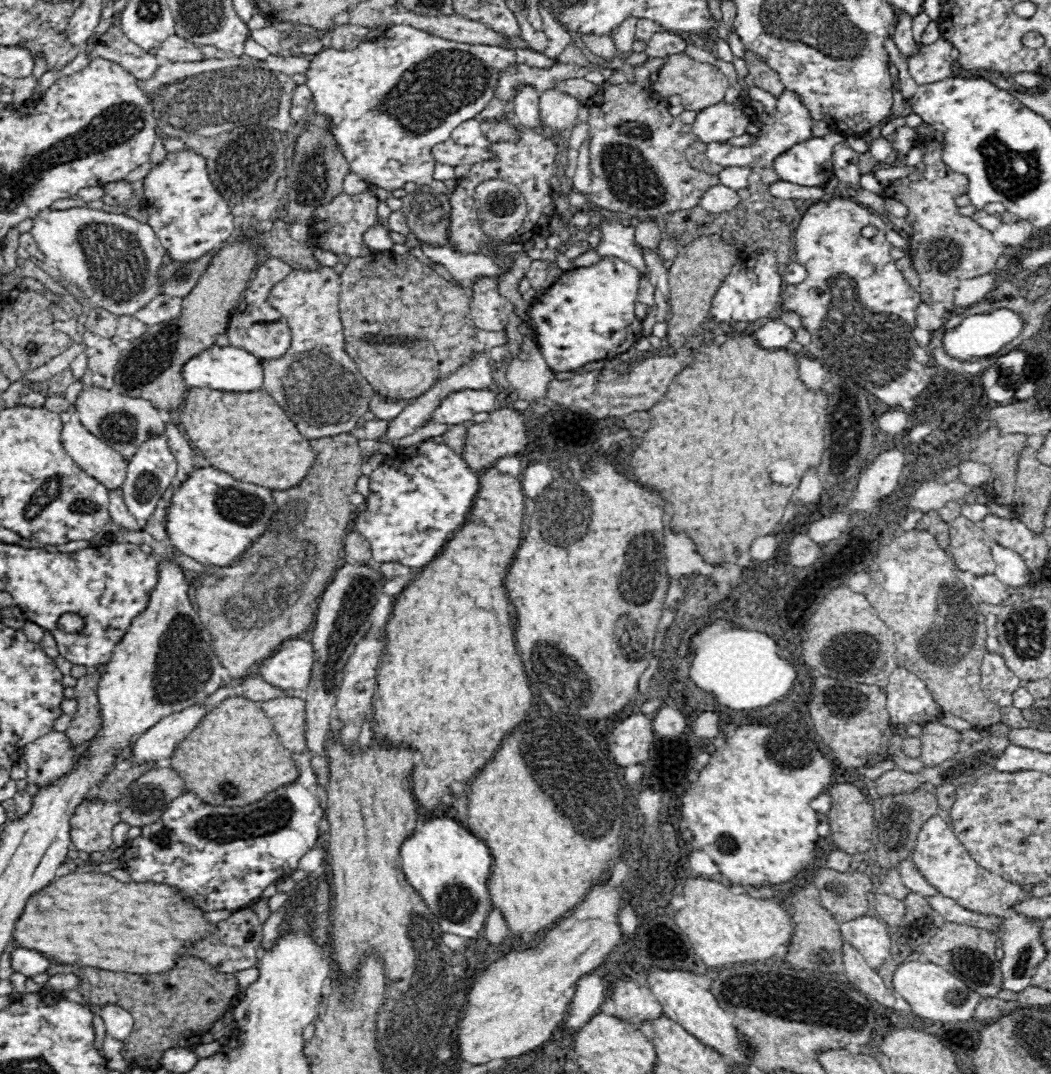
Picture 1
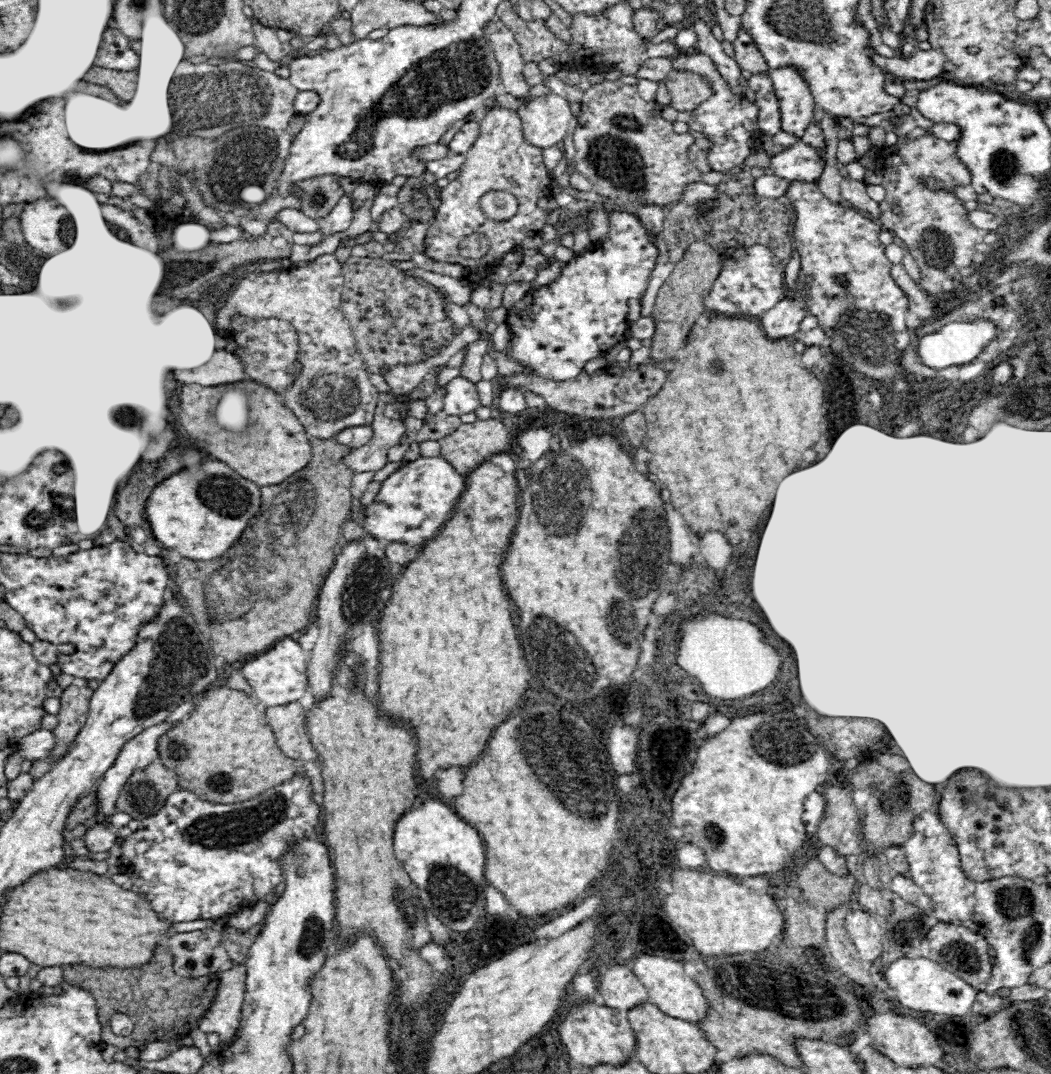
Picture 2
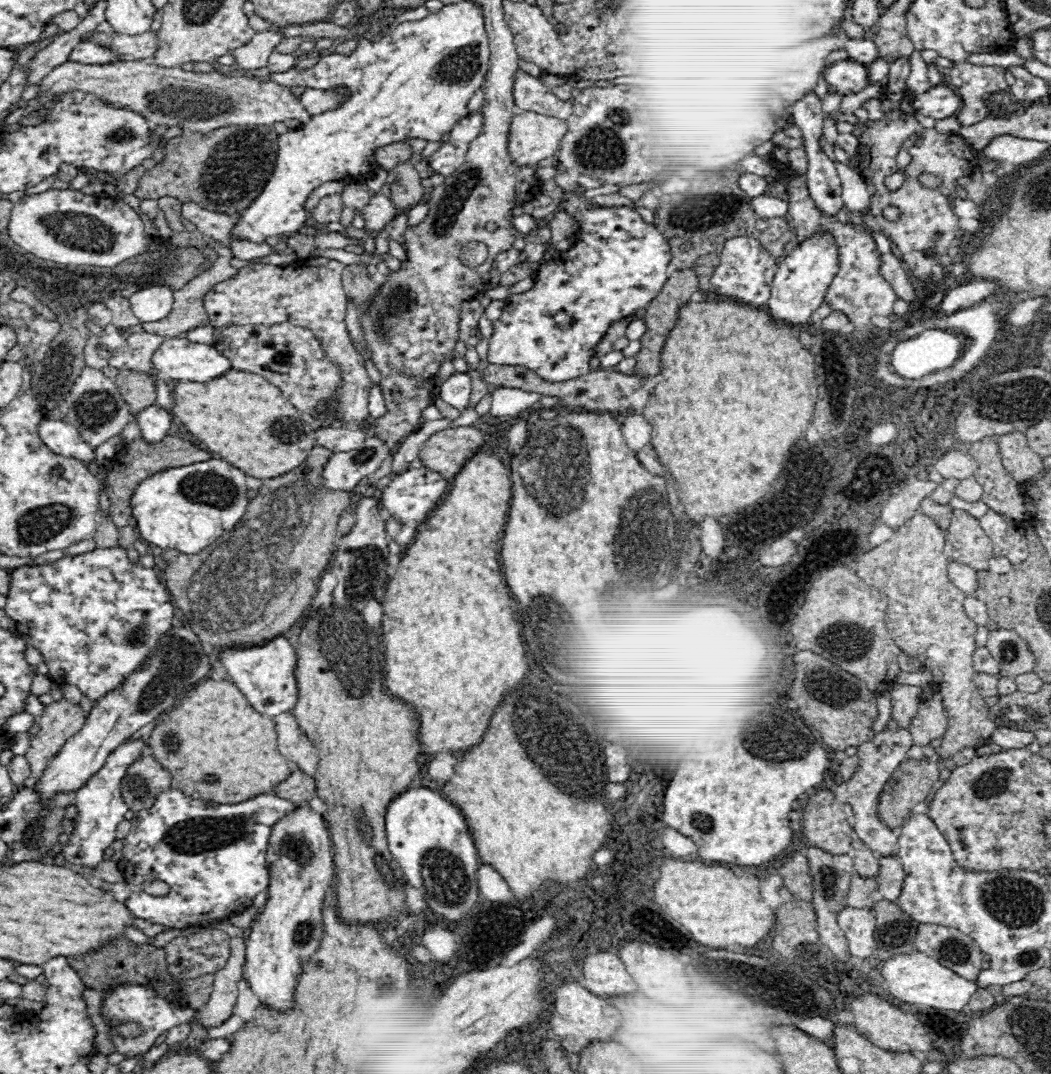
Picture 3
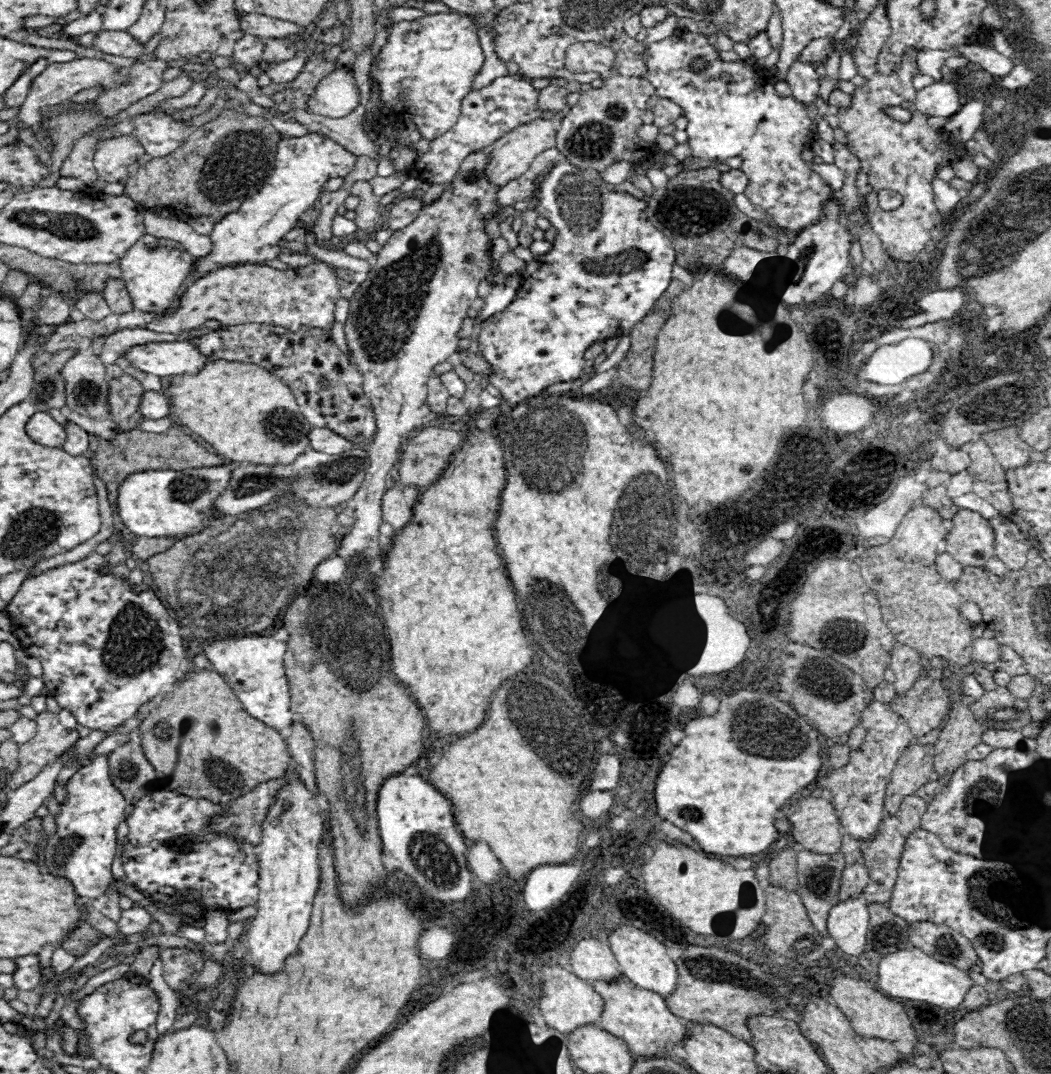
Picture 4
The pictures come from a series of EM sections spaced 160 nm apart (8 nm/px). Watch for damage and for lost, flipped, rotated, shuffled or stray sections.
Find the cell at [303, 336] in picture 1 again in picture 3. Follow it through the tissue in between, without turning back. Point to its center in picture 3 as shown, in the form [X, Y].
[310, 293]

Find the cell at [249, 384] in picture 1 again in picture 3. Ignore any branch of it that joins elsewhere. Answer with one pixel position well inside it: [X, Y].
[179, 359]

